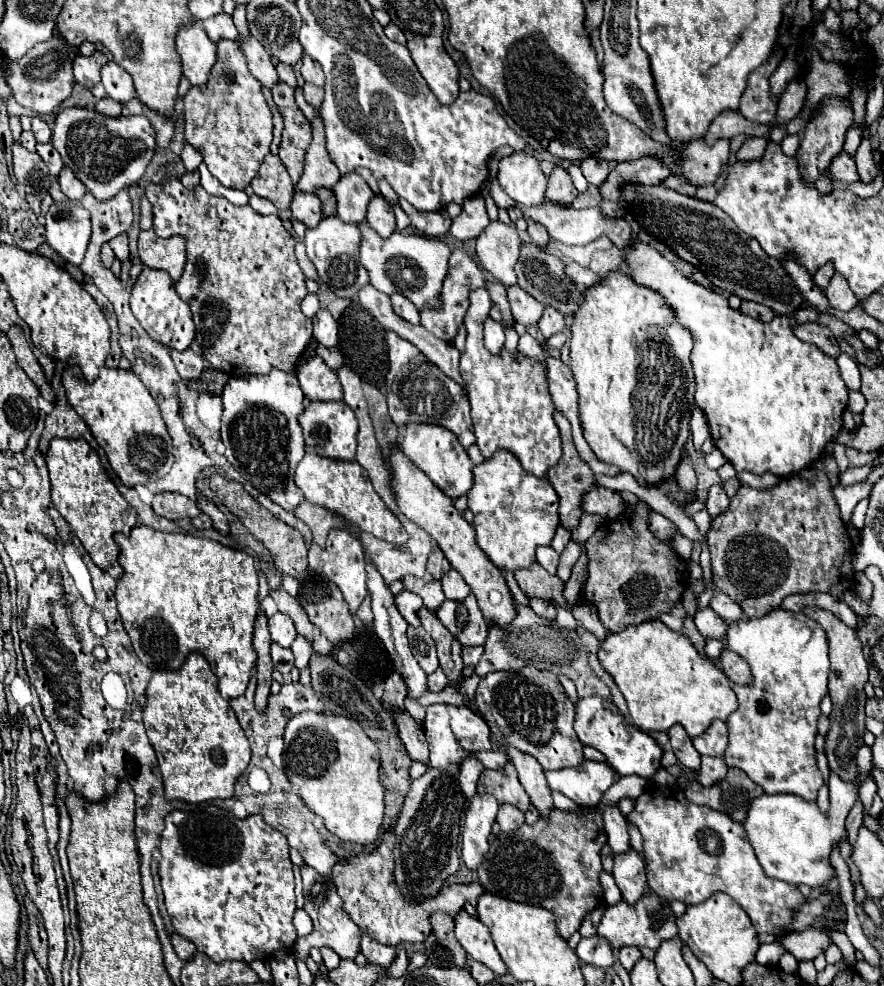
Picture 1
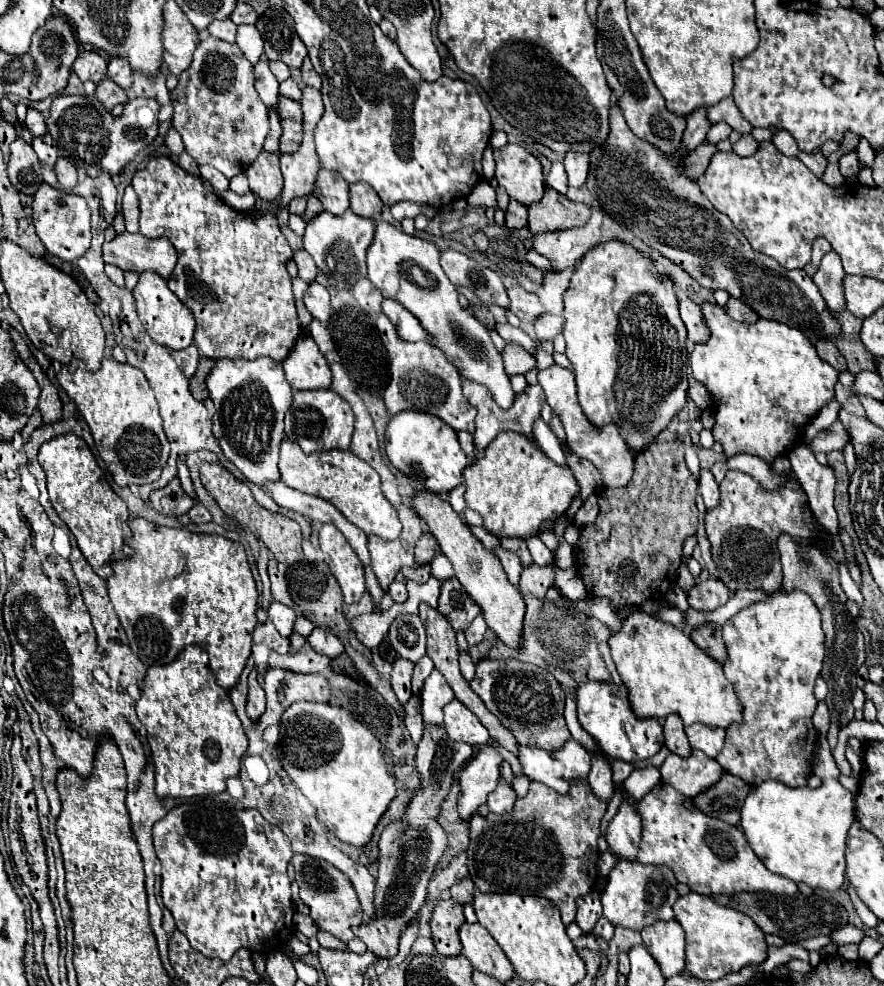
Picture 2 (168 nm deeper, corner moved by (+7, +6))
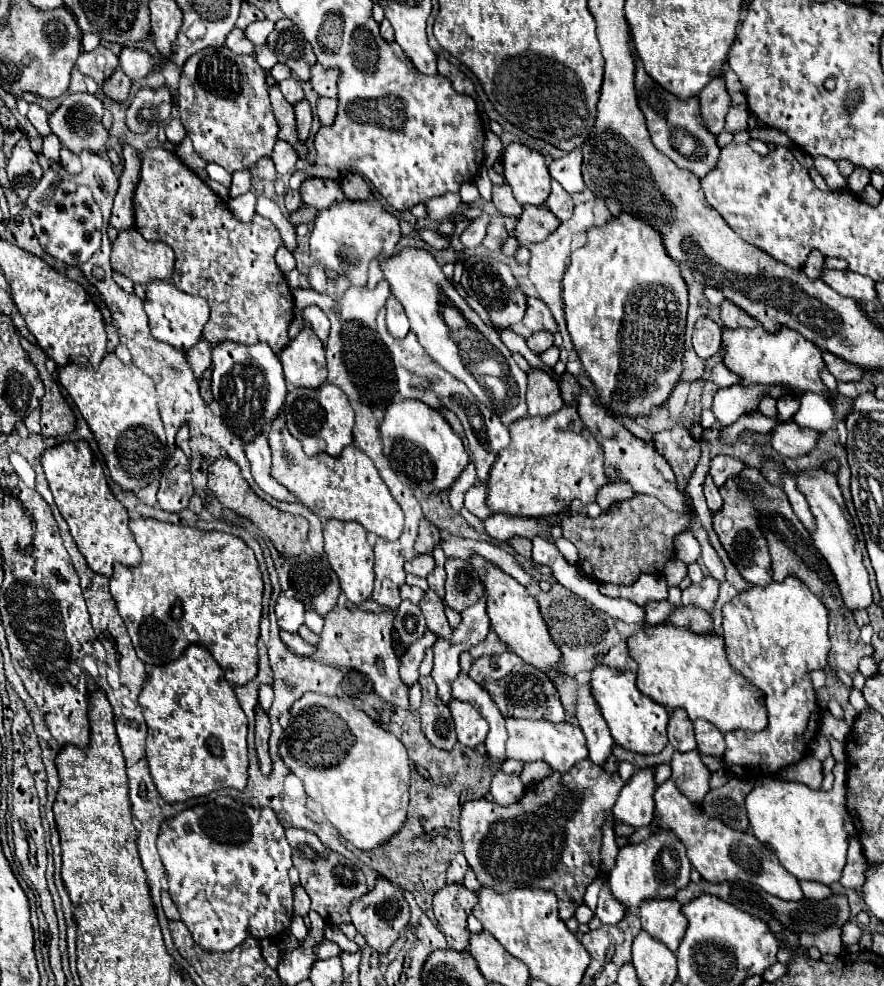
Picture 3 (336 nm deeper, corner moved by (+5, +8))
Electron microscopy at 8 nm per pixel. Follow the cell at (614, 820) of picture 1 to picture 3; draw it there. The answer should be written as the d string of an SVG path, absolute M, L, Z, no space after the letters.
M579 686L579 704L577 704L577 720L583 728L589 748L589 760L597 766L603 766L607 758L613 754L615 740L607 728L603 716L599 716L599 708L595 708L595 700L591 700L591 686Z

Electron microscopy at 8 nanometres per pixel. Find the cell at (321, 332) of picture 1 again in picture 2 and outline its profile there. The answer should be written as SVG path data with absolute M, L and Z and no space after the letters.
M311 282L303 296L303 302L315 320L319 320L321 324L327 324L331 308L329 308L329 290L323 284Z

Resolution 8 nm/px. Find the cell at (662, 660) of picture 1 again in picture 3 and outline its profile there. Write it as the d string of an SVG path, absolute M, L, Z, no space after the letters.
M663 622L655 626L645 624L639 632L627 638L627 646L629 656L639 664L639 692L659 702L667 710L683 708L691 720L709 720L723 734L735 728L757 732L767 726L763 692L737 672L731 672L721 636L693 634L687 628L677 628Z

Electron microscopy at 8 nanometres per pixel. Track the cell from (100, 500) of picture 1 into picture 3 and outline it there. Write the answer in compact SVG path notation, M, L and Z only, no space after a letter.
M77 440L47 448L41 454L41 464L49 480L55 504L69 524L71 536L77 542L79 552L85 556L89 568L97 574L111 576L115 562L123 566L137 566L141 560L141 550L127 528L129 514L125 506L111 494L103 466L93 456L89 444L85 440Z

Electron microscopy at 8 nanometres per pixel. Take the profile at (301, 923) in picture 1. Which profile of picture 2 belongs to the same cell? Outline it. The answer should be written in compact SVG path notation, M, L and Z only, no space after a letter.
M295 914L295 918L293 918L293 922L295 922L295 928L299 930L299 932L303 932L307 938L313 938L315 934L317 934L317 924L309 918L309 916L303 916L303 914Z

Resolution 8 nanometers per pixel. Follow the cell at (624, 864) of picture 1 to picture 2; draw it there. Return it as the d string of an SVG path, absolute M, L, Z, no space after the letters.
M623 800L617 814L609 822L607 828L607 842L609 848L625 860L635 860L637 850L639 850L639 840L641 840L641 814L635 810L635 804L629 800Z

